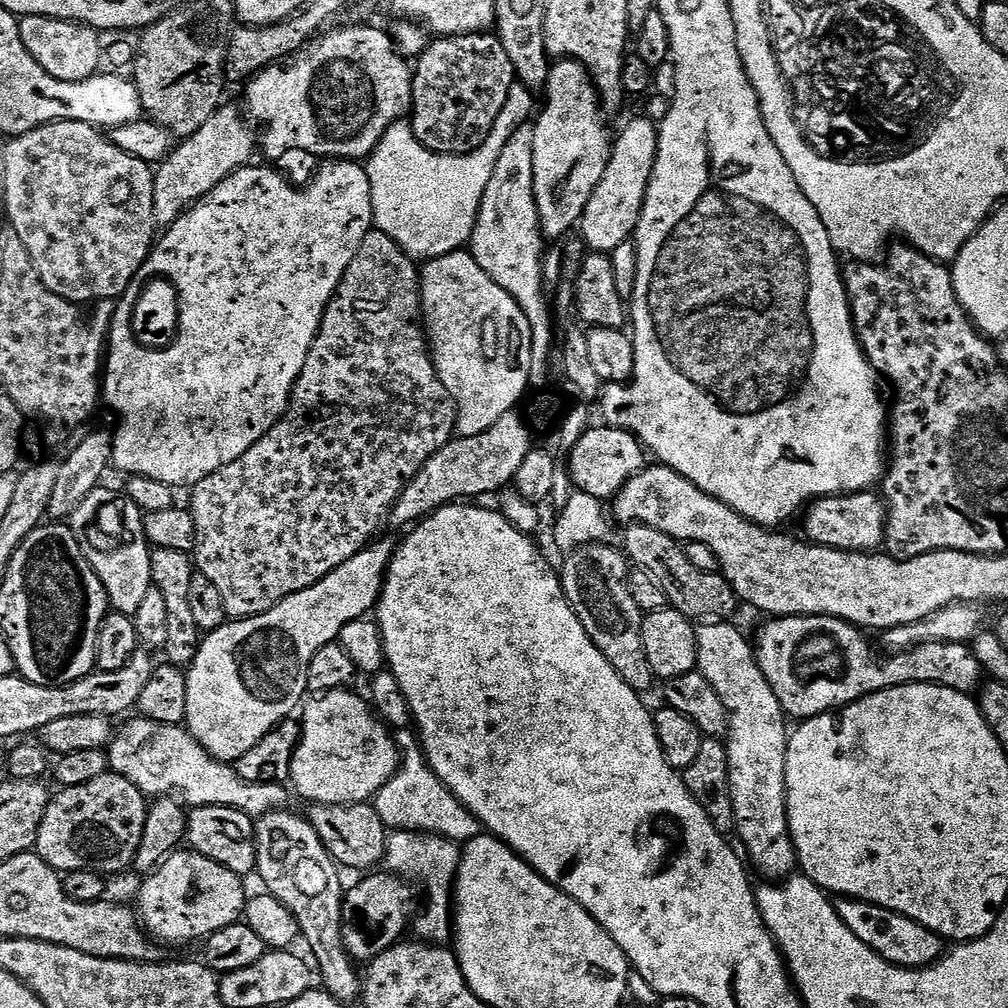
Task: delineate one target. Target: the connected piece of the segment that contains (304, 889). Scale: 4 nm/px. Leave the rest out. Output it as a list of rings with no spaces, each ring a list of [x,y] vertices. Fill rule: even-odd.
[[[289,810],[268,812],[255,821],[256,826],[256,872],[260,880],[265,884],[267,895],[273,896],[278,902],[284,904],[286,910],[297,920],[300,928],[299,935],[308,943],[312,951],[311,959],[316,959],[315,967],[318,969],[318,980],[322,983],[323,991],[331,994],[341,1006],[348,1006],[361,999],[362,976],[356,973],[358,964],[343,942],[343,904],[345,885],[340,885],[341,869],[328,852],[328,847],[318,838],[312,823],[303,815],[295,816]]]

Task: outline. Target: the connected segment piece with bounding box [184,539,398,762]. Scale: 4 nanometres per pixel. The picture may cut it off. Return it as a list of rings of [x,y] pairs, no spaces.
[[[377,539],[375,542],[369,543],[368,547],[363,548],[354,558],[342,562],[342,566],[338,566],[333,572],[326,574],[326,578],[322,578],[314,586],[310,586],[298,594],[290,594],[290,598],[278,602],[278,606],[274,606],[269,612],[263,612],[245,620],[229,619],[228,623],[223,624],[218,630],[207,633],[201,639],[198,654],[194,658],[194,662],[188,665],[186,669],[186,718],[184,719],[184,724],[190,735],[215,760],[223,760],[225,762],[240,760],[242,754],[246,754],[246,750],[254,750],[254,746],[258,746],[258,742],[262,742],[262,738],[266,738],[266,734],[270,734],[270,730],[274,730],[282,721],[289,719],[293,715],[292,711],[296,707],[296,711],[301,707],[302,701],[308,692],[308,671],[310,670],[310,662],[314,659],[314,654],[318,654],[318,650],[322,650],[322,646],[339,641],[340,631],[342,626],[346,626],[346,622],[365,619],[375,609],[376,603],[380,601],[380,592],[384,588],[384,575],[388,572],[388,564],[392,561],[398,547],[395,539],[393,541],[379,540]]]

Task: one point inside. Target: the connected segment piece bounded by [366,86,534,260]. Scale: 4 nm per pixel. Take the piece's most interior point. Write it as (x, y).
(427, 203)

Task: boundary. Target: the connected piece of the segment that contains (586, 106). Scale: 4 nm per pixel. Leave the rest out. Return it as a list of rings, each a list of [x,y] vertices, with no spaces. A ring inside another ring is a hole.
[[[560,58],[549,67],[548,70],[548,86],[546,89],[546,97],[548,101],[544,104],[544,109],[539,109],[538,115],[535,117],[532,129],[534,130],[534,198],[538,206],[538,218],[540,219],[540,230],[544,233],[549,241],[560,240],[563,241],[569,235],[568,231],[575,229],[579,225],[582,214],[586,210],[586,202],[590,202],[590,198],[594,194],[594,190],[598,186],[598,182],[602,182],[602,174],[606,174],[606,166],[608,159],[612,157],[613,141],[608,140],[608,128],[604,125],[606,119],[605,113],[602,111],[600,103],[600,94],[596,91],[596,87],[592,84],[592,75],[588,69],[580,64],[578,61],[571,58]]]

